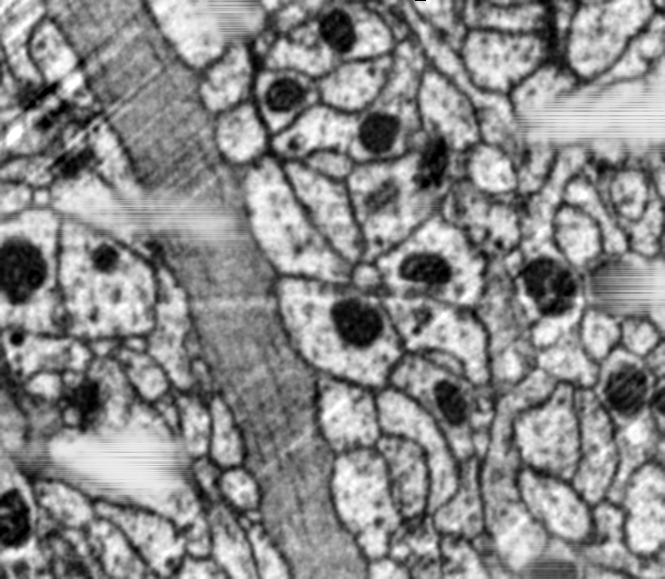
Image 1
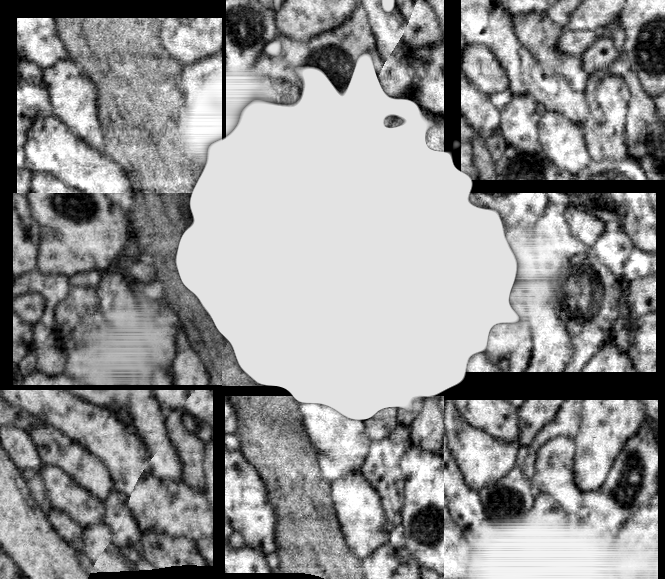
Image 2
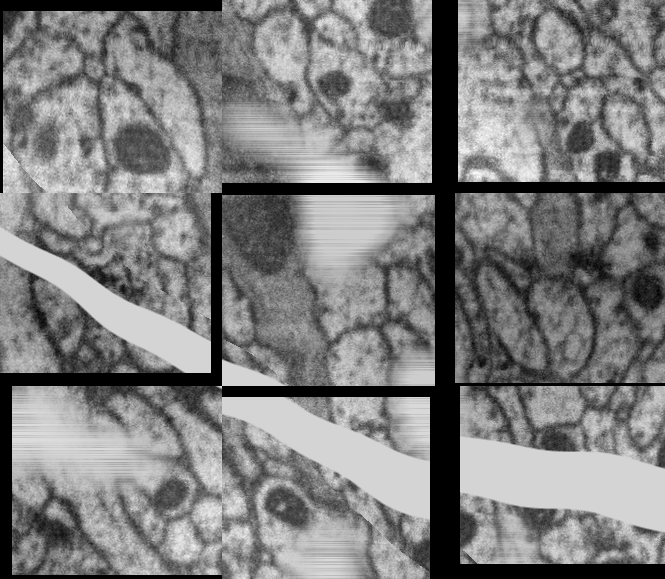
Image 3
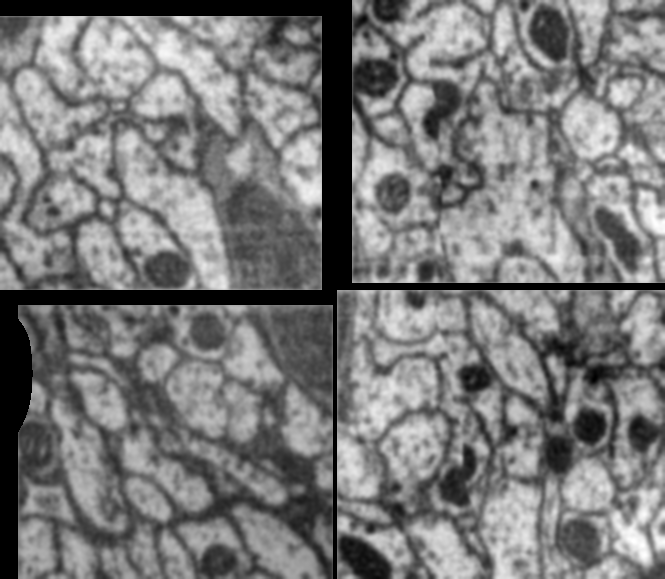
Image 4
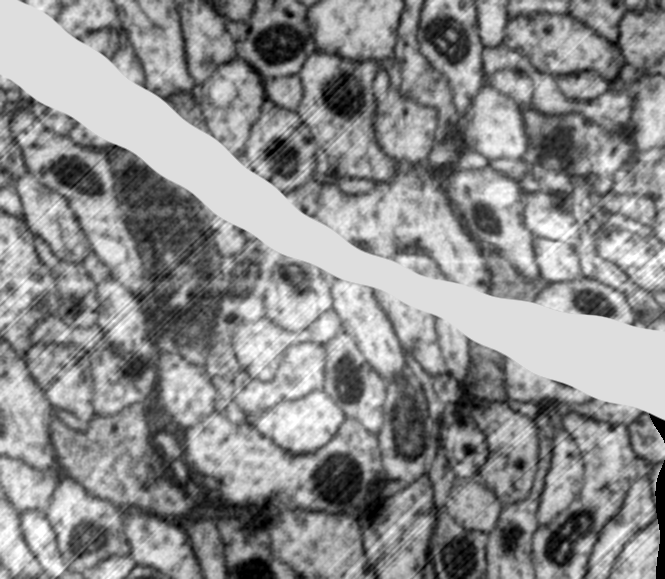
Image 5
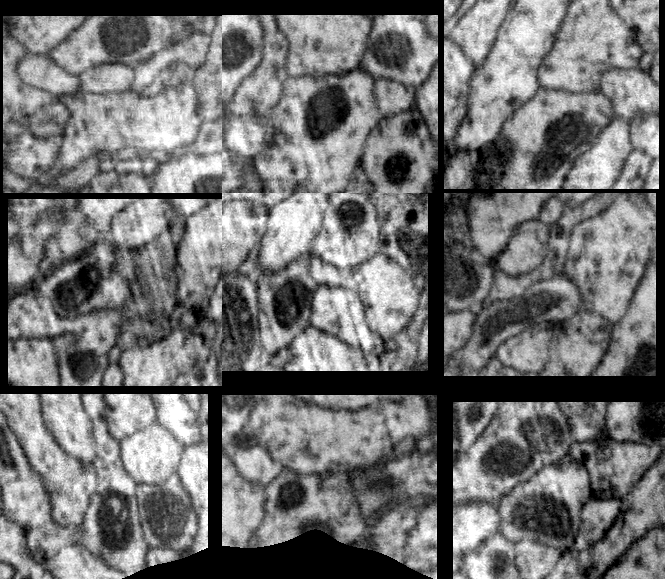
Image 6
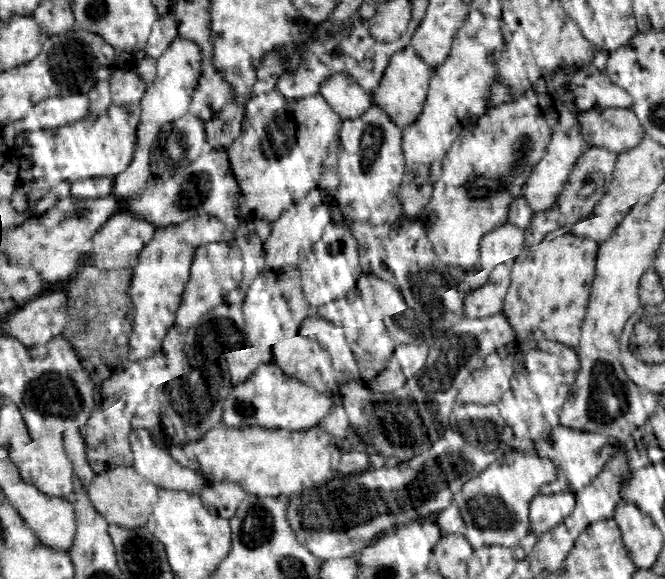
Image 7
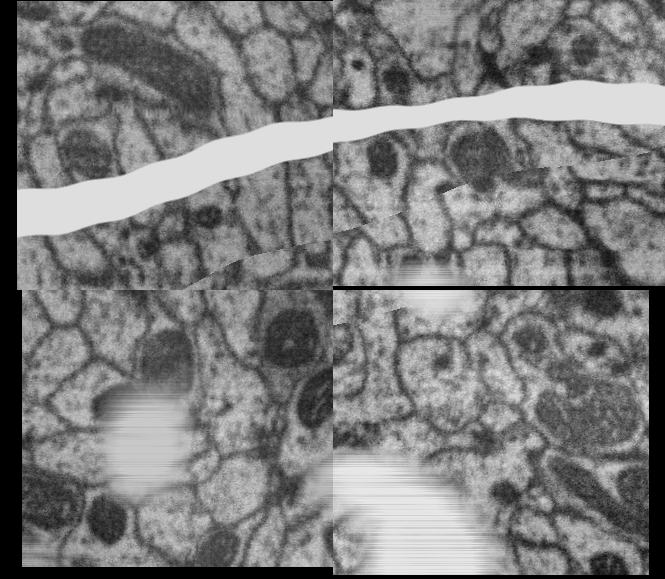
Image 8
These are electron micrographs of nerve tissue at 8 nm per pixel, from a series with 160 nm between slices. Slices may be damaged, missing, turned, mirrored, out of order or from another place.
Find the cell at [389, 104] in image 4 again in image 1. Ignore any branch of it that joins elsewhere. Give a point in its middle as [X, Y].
[282, 96]

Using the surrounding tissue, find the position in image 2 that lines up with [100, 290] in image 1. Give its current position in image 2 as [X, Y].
[64, 232]

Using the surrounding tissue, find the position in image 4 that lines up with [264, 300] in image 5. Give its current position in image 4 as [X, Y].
[380, 303]

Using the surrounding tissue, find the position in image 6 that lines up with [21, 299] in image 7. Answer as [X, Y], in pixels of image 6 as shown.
[60, 255]

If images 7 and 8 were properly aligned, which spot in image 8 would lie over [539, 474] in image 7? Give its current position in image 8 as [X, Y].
[447, 468]

